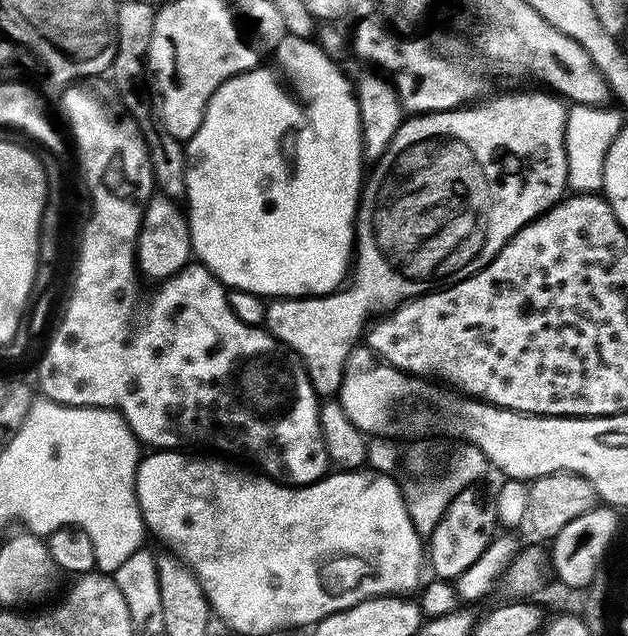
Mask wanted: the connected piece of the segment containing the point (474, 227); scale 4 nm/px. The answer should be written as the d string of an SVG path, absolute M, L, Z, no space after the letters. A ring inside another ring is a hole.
M550 92L545 93L502 94L499 98L490 98L487 102L480 103L479 106L471 105L469 108L460 110L445 110L442 114L420 114L407 117L403 121L402 127L396 132L386 155L373 167L374 175L371 178L369 175L362 191L362 200L356 223L356 273L353 275L353 278L355 277L354 283L352 283L352 278L349 285L341 292L327 294L325 298L280 298L271 301L267 305L265 329L269 330L271 336L276 341L281 342L287 351L298 355L310 372L310 379L319 399L326 400L326 398L332 397L333 394L334 397L341 395L342 384L346 380L346 373L350 366L348 365L350 353L354 350L354 341L357 340L358 333L360 333L360 338L364 327L371 319L383 312L401 306L404 302L410 302L413 298L423 298L425 294L433 294L435 290L452 286L455 282L462 282L466 277L476 276L482 271L482 267L492 264L492 260L496 260L496 256L500 256L502 249L525 226L541 218L543 214L547 214L552 207L557 206L559 202L567 197L570 177L568 176L568 152L566 151L566 121L570 112L567 103L561 97Z

